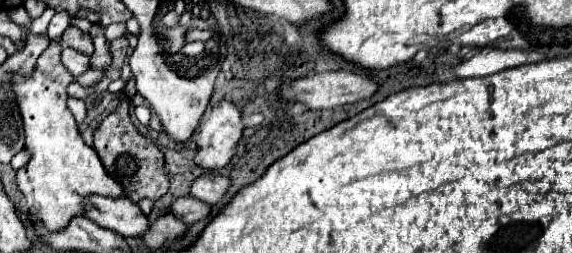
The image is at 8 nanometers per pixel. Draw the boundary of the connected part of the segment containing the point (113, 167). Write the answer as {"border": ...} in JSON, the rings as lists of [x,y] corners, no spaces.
{"border":[[[121,91],[119,93],[119,107],[101,121],[101,125],[93,133],[93,149],[97,151],[105,171],[121,183],[125,189],[125,197],[129,197],[133,203],[139,203],[141,199],[153,199],[157,201],[163,197],[169,189],[169,175],[165,171],[165,159],[163,153],[157,149],[157,145],[141,135],[137,127],[129,119],[129,97]]]}

